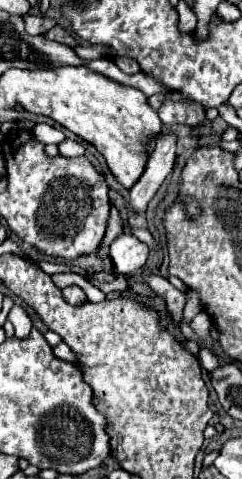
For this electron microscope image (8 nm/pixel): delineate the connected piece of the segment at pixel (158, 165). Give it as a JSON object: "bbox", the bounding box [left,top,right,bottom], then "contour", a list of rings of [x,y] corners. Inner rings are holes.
{"bbox":[130,130,176,214],"contour":[[[166,130],[164,136],[158,138],[156,148],[146,164],[144,174],[130,190],[130,206],[134,214],[144,214],[148,202],[154,198],[158,188],[164,184],[166,176],[172,172],[176,158],[176,134],[174,130]]]}

